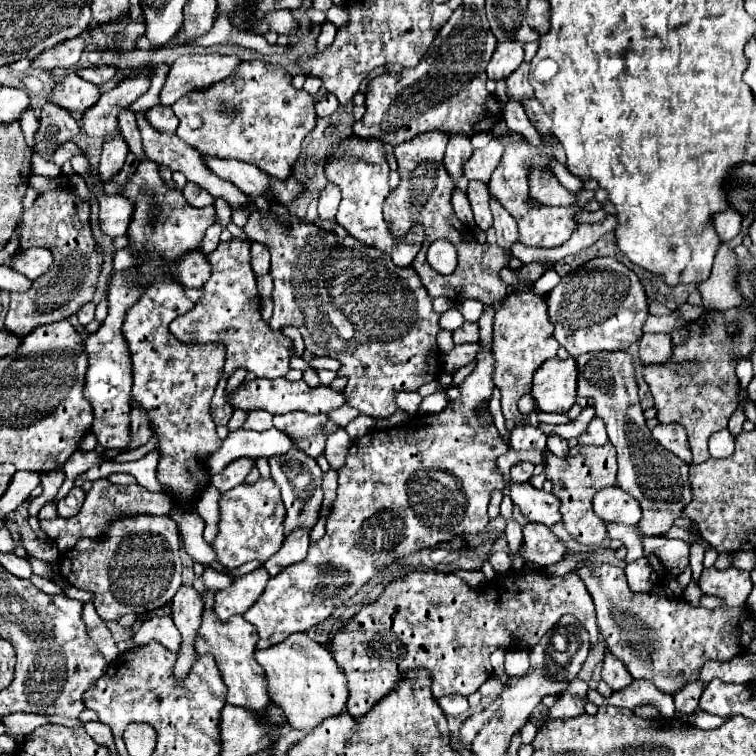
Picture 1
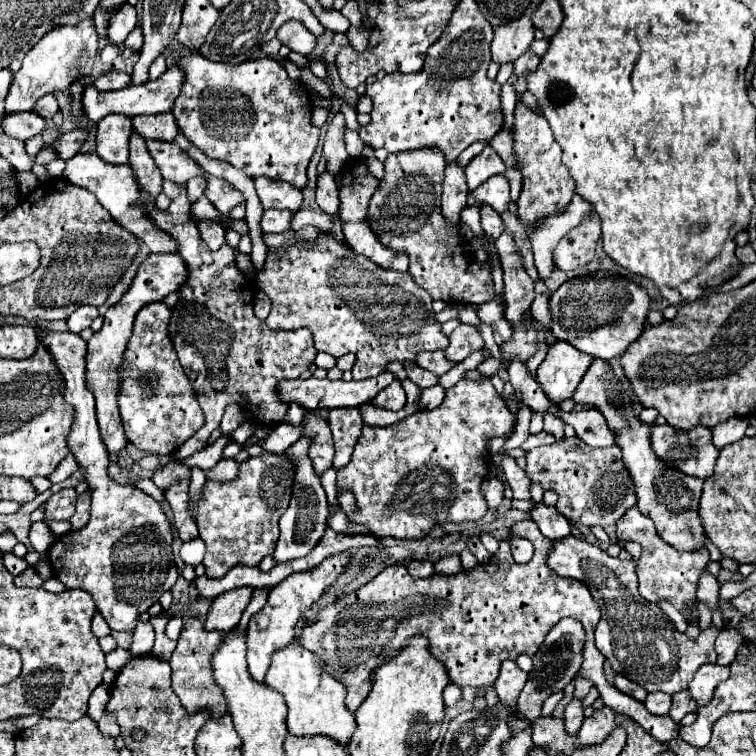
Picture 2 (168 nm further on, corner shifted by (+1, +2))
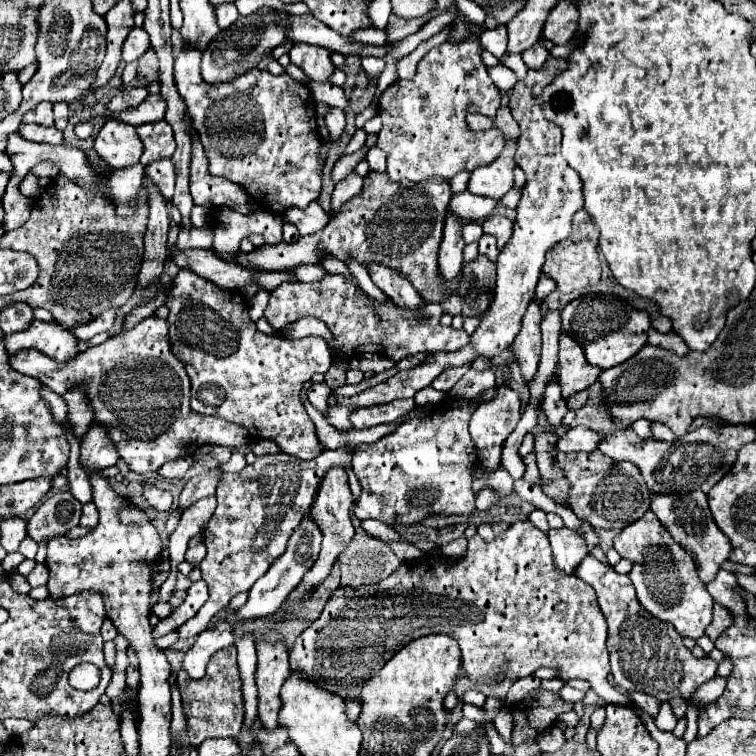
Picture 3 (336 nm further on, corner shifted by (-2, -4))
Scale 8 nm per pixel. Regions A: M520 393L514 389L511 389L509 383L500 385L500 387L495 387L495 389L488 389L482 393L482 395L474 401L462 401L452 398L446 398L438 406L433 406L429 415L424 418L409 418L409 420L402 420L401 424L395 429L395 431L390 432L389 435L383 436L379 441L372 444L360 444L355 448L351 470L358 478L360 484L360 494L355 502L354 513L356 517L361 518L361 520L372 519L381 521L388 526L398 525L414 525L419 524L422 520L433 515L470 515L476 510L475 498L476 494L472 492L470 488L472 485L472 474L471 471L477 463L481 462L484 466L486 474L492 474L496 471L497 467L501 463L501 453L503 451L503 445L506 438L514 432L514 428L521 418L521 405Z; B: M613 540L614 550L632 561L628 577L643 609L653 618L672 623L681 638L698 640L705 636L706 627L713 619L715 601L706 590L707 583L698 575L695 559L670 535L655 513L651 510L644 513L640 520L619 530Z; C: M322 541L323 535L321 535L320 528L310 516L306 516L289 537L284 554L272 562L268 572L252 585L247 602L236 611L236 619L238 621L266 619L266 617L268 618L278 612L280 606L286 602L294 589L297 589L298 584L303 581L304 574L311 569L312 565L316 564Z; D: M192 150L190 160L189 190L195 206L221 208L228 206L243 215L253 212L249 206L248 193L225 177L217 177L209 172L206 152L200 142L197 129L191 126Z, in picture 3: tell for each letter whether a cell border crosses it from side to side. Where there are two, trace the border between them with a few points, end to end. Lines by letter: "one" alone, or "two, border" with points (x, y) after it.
A: two, border (495, 389), (490, 398), (483, 400), (473, 410), (468, 422), (468, 432), (478, 460)
B: one
C: one
D: one

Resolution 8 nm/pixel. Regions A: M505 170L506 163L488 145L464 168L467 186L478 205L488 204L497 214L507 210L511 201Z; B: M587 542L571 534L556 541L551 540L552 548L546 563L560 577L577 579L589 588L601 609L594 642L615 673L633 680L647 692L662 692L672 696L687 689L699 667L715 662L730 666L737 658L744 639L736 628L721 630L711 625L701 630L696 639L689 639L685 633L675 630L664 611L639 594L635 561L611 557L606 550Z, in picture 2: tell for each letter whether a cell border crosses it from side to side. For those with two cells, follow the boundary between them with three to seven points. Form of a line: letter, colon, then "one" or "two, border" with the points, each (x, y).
A: two, border (503, 173), (492, 174), (472, 192)
B: two, border (721, 630), (713, 643), (716, 661)

